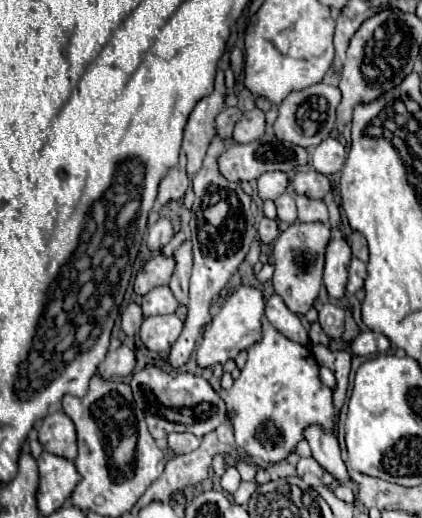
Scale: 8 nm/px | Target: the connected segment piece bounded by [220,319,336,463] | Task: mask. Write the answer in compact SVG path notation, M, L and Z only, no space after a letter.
M266 319L262 325L262 341L248 349L248 361L230 389L222 389L228 411L234 411L232 429L236 445L256 461L280 463L296 449L304 439L308 425L318 425L324 431L334 427L334 401L332 389L328 389L318 377L318 363L314 353L276 331Z

